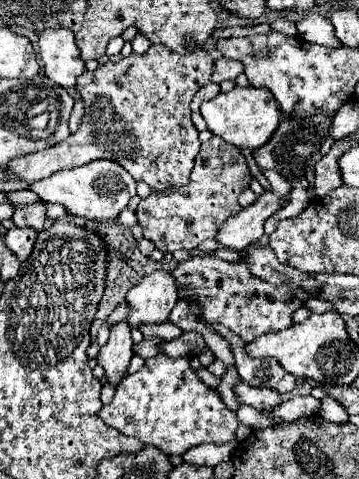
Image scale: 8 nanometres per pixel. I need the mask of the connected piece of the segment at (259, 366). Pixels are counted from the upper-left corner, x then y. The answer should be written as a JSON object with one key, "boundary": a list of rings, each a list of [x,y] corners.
{"boundary":[[[198,316],[198,319],[202,321],[208,327],[212,327],[215,331],[220,331],[232,345],[232,353],[236,357],[236,369],[238,369],[238,375],[244,383],[252,385],[252,387],[270,387],[274,391],[280,391],[280,393],[288,393],[294,389],[296,385],[296,377],[286,373],[274,359],[266,357],[266,359],[250,359],[244,351],[244,341],[240,339],[238,335],[230,331],[230,329],[224,329],[223,325],[210,325]]]}

